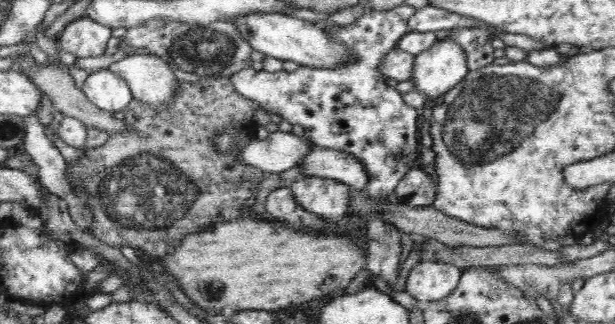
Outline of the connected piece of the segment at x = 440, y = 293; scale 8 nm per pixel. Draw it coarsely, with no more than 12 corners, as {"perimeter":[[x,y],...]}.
{"perimeter":[[420,261],[406,289],[421,304],[456,289],[454,264]]}

